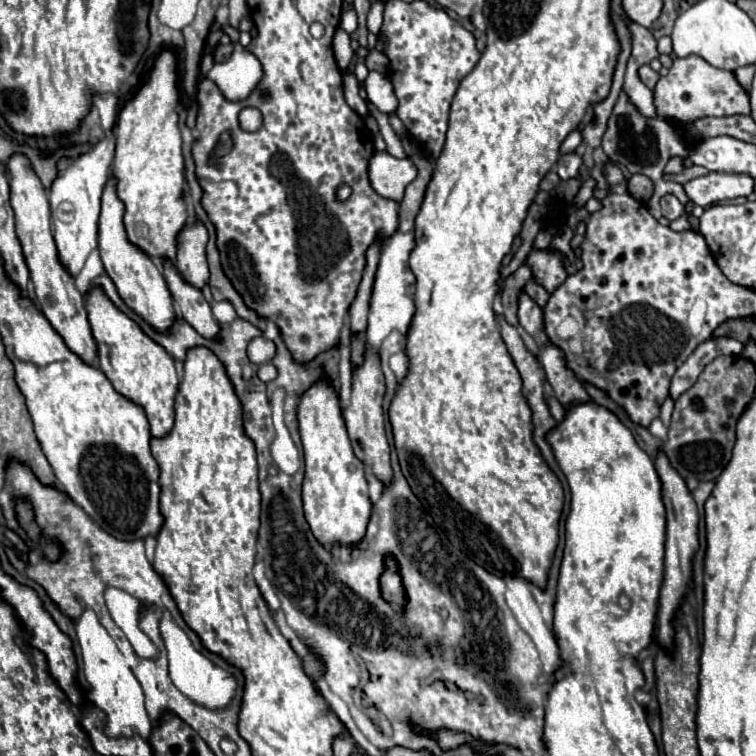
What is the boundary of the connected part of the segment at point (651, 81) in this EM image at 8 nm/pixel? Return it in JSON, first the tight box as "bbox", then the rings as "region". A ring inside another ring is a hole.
{"bbox":[639,66,659,90],"region":[[[641,66],[639,68],[639,78],[653,90],[655,84],[657,84],[657,80],[659,80],[659,74],[651,66]]]}

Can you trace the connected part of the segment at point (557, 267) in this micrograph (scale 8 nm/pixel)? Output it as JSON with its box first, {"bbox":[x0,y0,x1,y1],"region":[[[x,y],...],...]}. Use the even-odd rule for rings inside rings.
{"bbox":[525,250,567,294],"region":[[[531,250],[525,264],[531,268],[531,276],[549,294],[553,294],[567,278],[563,254],[559,250]]]}

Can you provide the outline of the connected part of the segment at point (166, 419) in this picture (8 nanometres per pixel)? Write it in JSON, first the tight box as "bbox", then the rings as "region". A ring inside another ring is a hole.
{"bbox":[85,288,179,438],"region":[[[91,288],[85,294],[85,310],[87,320],[91,326],[91,334],[97,344],[97,364],[103,370],[103,374],[111,380],[113,388],[133,400],[135,404],[143,406],[151,424],[151,434],[155,438],[165,436],[175,418],[173,402],[179,386],[179,376],[173,364],[173,358],[167,354],[163,346],[153,342],[135,320],[131,320],[127,314],[123,314],[109,296],[99,288]]]}

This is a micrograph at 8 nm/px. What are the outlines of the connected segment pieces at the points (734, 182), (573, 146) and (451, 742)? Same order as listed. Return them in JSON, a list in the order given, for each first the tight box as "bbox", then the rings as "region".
[{"bbox":[685,172,753,206],"region":[[[709,172],[685,184],[689,200],[697,206],[709,206],[711,202],[747,198],[753,192],[753,178],[749,174],[735,172]]]},{"bbox":[560,130,582,155],"region":[[[575,130],[571,132],[563,141],[560,147],[560,154],[565,155],[574,152],[582,142],[581,132]]]},{"bbox":[437,730,471,748],"region":[[[451,730],[437,732],[437,740],[439,740],[441,748],[455,748],[463,742],[471,742],[471,738],[467,738],[467,734],[451,734]]]}]

